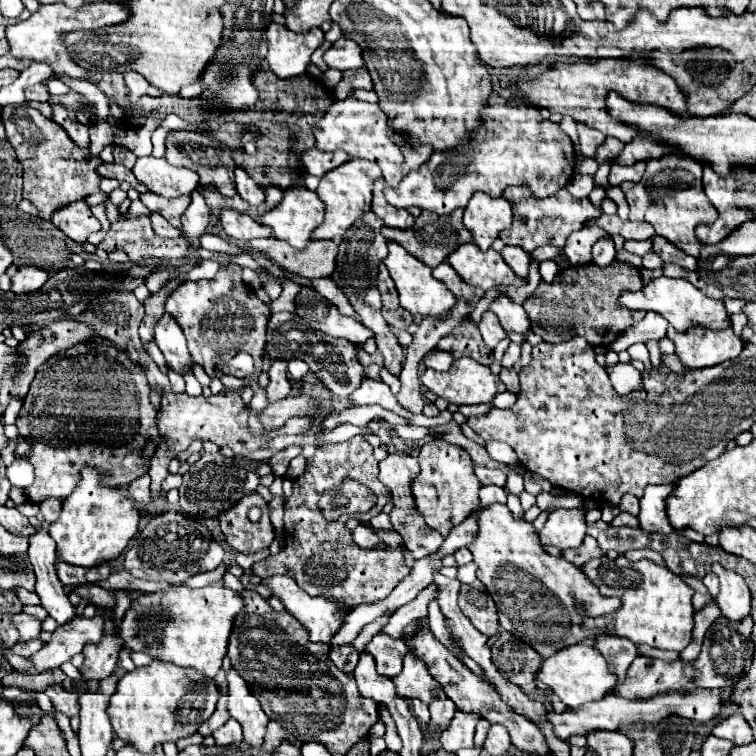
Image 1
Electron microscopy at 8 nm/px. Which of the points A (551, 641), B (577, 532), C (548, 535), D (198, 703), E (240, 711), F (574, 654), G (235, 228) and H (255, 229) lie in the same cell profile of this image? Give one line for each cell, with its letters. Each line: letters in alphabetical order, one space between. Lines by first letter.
A
B C
D
E
F
G H

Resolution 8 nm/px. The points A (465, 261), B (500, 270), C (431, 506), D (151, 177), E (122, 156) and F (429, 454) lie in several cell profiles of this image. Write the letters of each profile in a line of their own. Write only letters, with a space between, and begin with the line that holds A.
A B
C F
D
E

